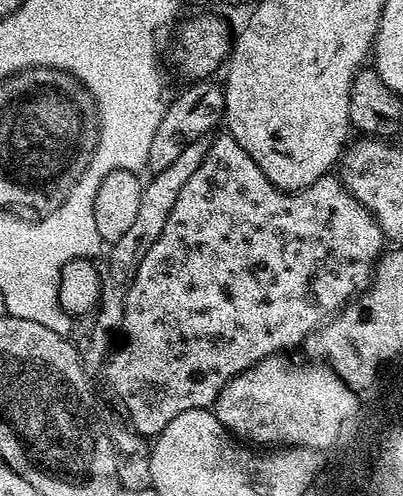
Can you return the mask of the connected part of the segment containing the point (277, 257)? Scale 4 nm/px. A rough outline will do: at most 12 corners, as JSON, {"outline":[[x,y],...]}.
{"outline":[[209,143],[102,376],[145,438],[371,281],[335,175]]}

